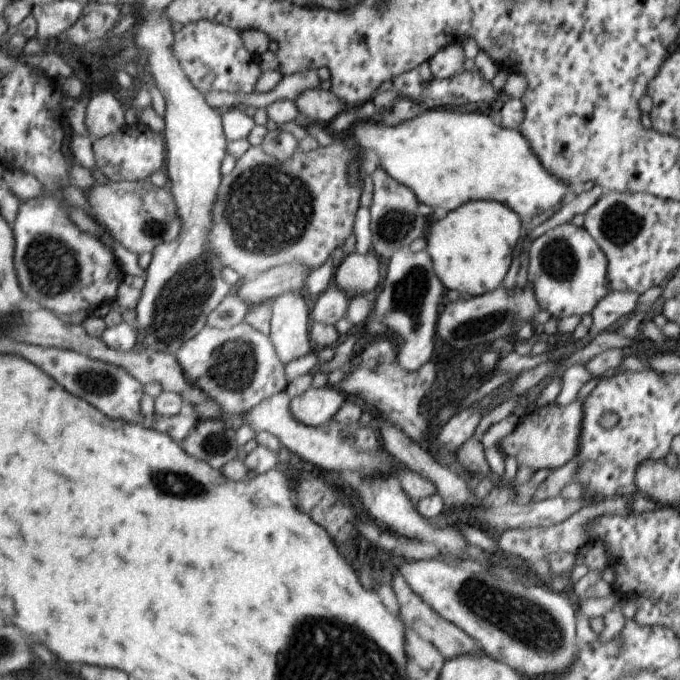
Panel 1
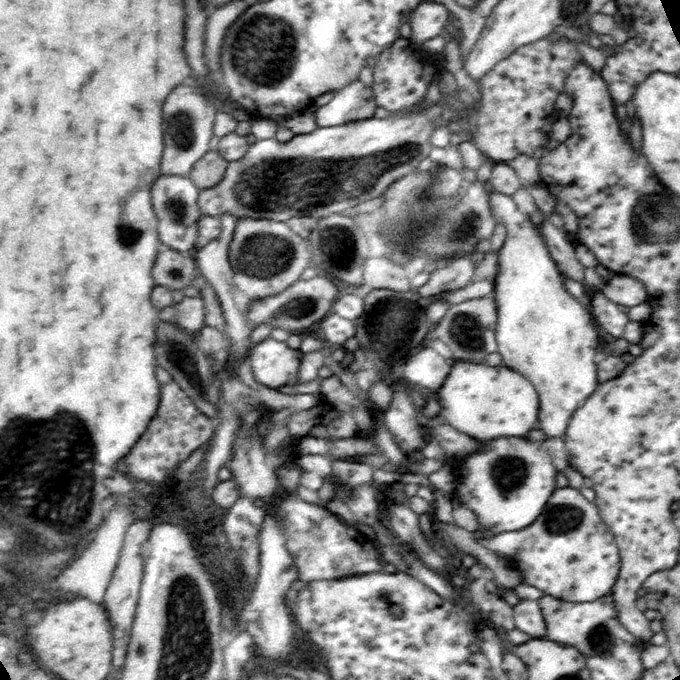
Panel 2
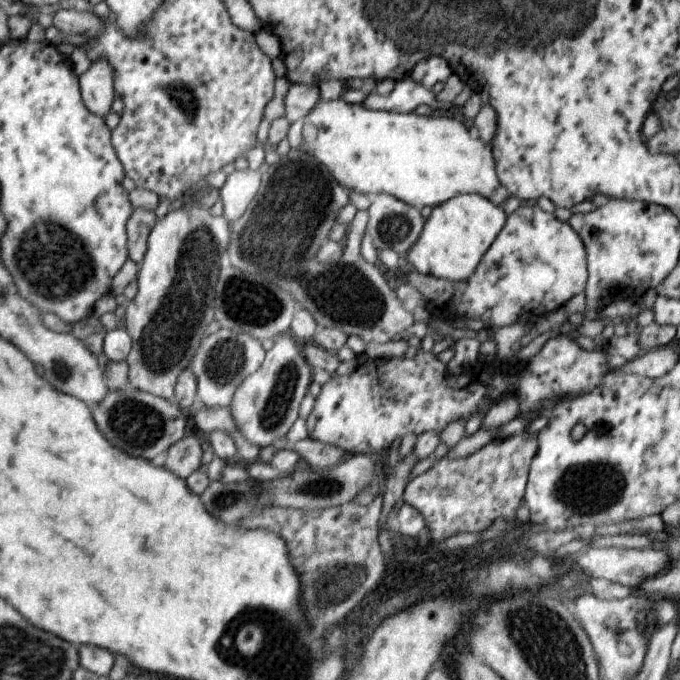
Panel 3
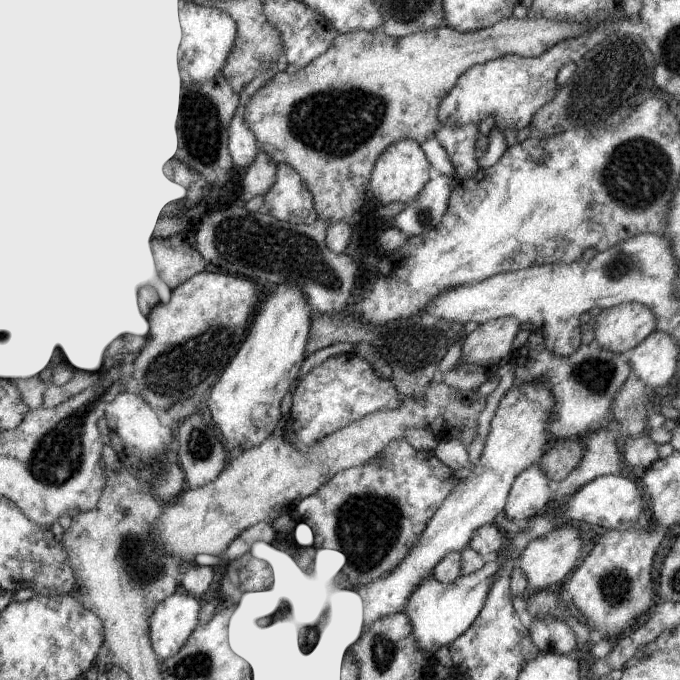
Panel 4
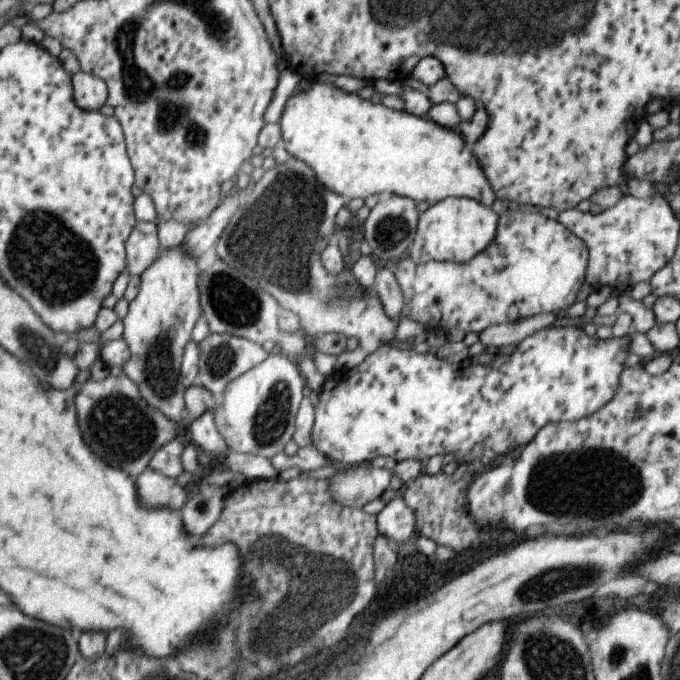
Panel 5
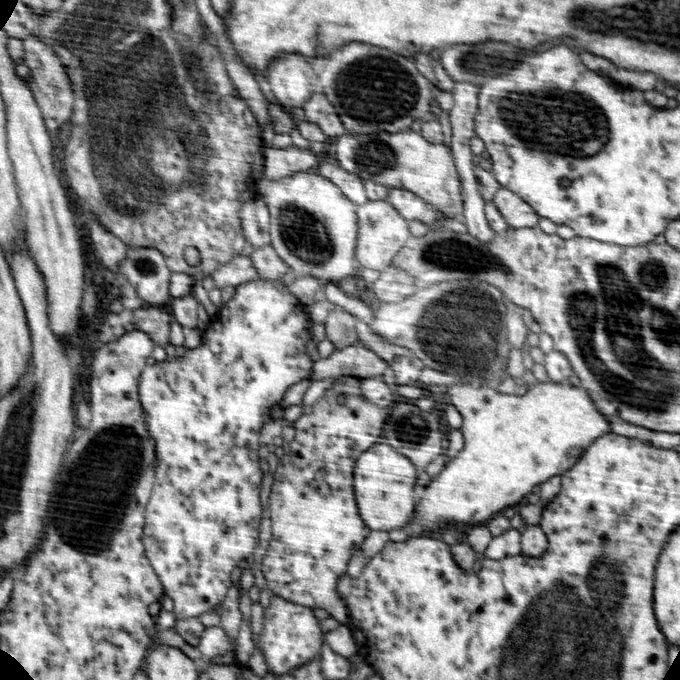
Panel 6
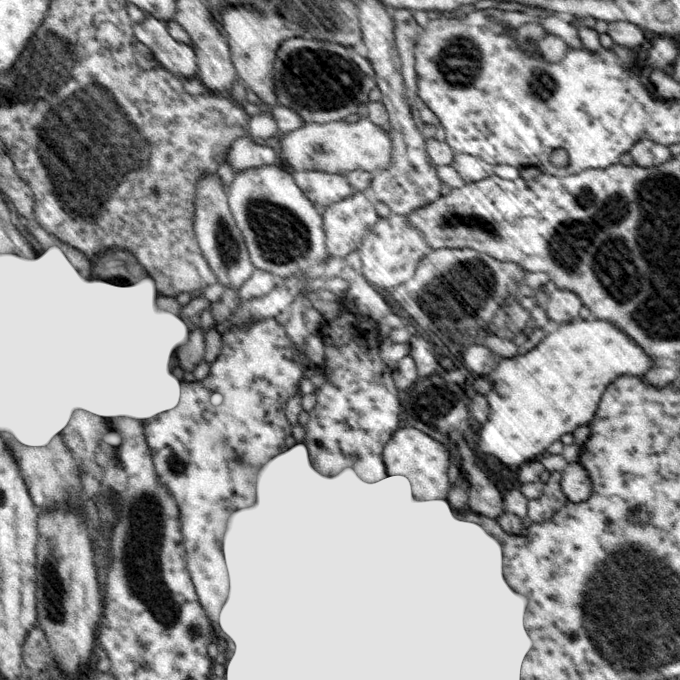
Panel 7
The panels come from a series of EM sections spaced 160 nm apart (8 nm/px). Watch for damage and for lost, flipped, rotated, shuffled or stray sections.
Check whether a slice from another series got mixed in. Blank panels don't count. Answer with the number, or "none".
4

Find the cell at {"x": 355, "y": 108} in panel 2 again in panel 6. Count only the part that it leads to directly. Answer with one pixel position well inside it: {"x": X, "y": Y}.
{"x": 509, "y": 206}

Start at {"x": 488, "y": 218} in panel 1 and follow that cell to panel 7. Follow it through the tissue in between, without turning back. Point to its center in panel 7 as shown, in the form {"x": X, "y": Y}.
{"x": 417, "y": 465}

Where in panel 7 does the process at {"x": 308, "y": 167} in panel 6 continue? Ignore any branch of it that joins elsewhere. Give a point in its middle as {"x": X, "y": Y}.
{"x": 246, "y": 153}

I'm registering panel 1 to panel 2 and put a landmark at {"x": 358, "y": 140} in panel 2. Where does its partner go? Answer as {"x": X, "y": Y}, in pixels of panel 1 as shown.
{"x": 175, "y": 226}

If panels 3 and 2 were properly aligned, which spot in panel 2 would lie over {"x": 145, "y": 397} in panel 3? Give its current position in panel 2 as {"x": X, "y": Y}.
{"x": 195, "y": 198}

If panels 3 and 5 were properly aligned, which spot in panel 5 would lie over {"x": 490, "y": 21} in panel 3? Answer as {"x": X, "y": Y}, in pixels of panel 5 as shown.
{"x": 490, "y": 21}

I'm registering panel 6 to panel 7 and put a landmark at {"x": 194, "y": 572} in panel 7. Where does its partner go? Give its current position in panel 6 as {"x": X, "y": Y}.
{"x": 145, "y": 532}

